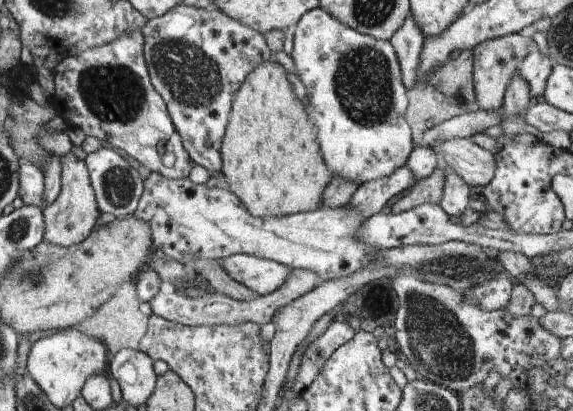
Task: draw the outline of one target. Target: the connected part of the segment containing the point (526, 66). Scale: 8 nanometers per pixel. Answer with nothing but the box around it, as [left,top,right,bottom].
[519,48,555,97]

